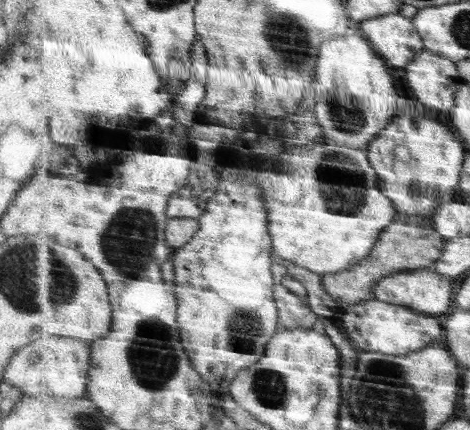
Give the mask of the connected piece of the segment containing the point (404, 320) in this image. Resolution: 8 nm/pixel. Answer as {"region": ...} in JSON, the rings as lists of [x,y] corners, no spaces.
{"region":[[[376,298],[347,308],[342,318],[343,322],[340,322],[340,325],[362,352],[408,355],[415,350],[435,344],[443,336],[443,326],[439,318]]]}

